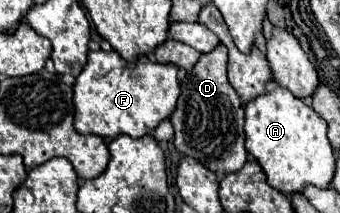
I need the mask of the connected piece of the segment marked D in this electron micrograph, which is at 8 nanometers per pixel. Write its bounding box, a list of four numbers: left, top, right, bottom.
[170,45,248,179]

